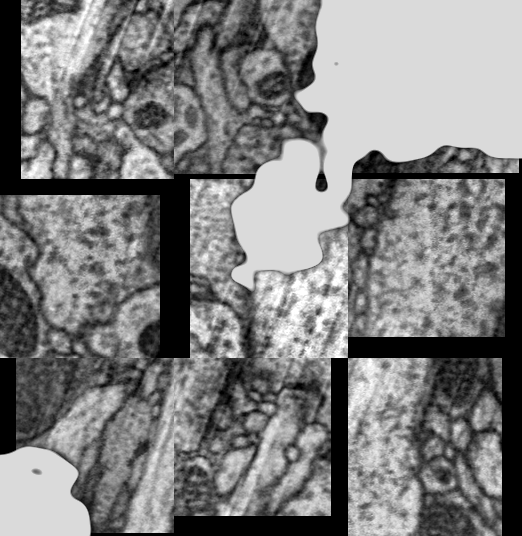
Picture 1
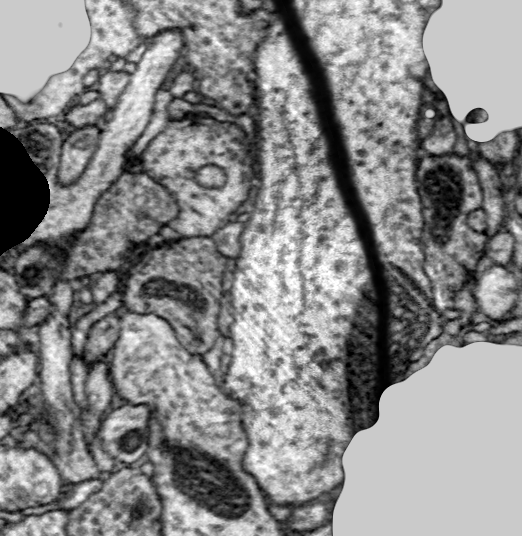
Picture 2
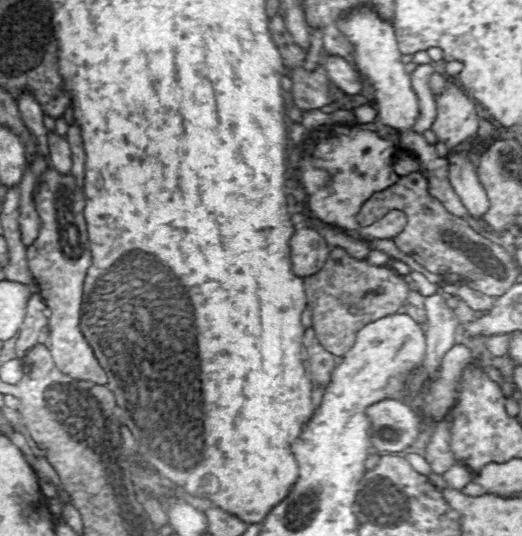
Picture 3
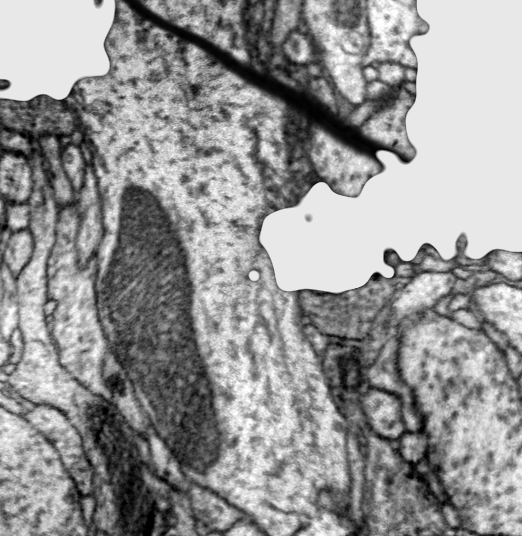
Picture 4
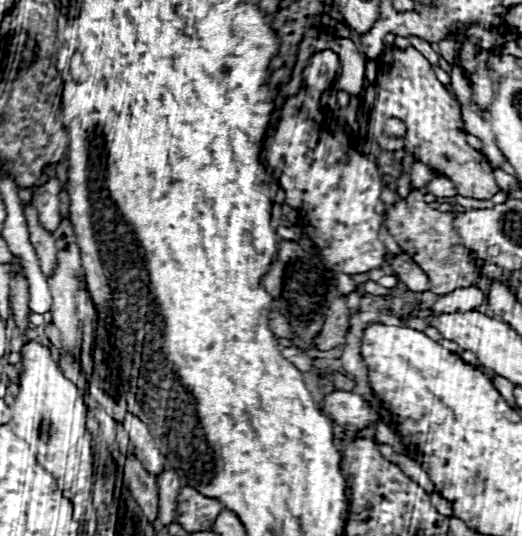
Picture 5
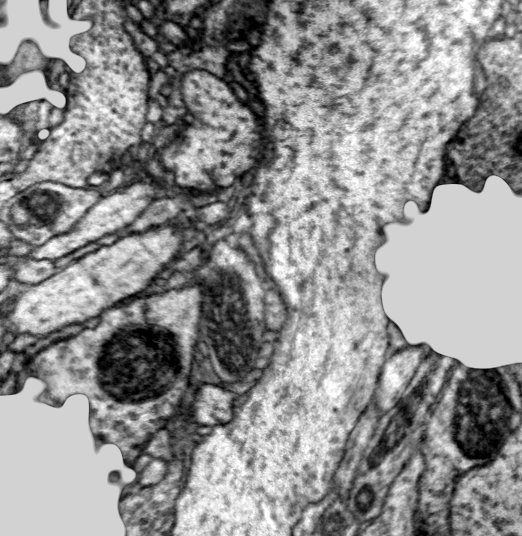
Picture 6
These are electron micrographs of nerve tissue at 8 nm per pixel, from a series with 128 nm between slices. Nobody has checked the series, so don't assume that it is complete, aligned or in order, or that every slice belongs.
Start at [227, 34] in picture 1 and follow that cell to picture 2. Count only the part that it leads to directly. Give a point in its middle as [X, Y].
[103, 333]

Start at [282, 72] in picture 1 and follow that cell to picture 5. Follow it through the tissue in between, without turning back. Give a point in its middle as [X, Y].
[351, 412]

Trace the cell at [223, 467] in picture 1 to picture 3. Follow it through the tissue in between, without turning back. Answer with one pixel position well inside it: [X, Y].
[464, 182]

